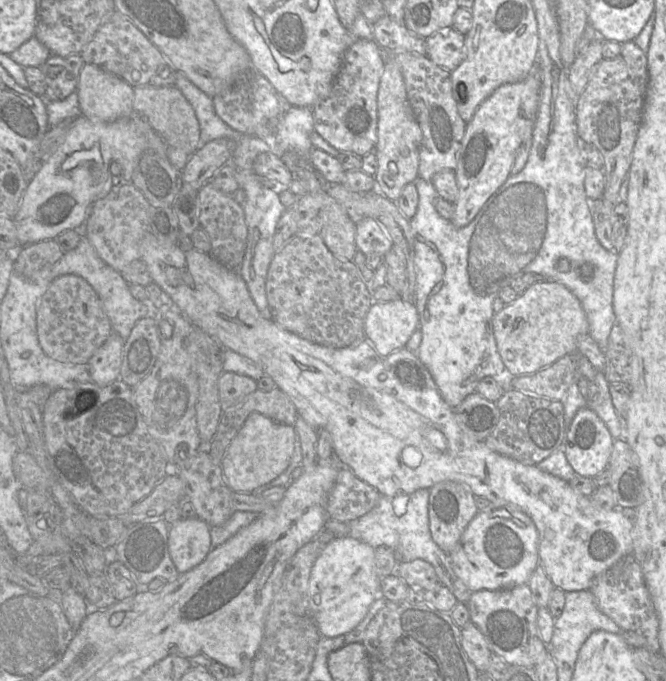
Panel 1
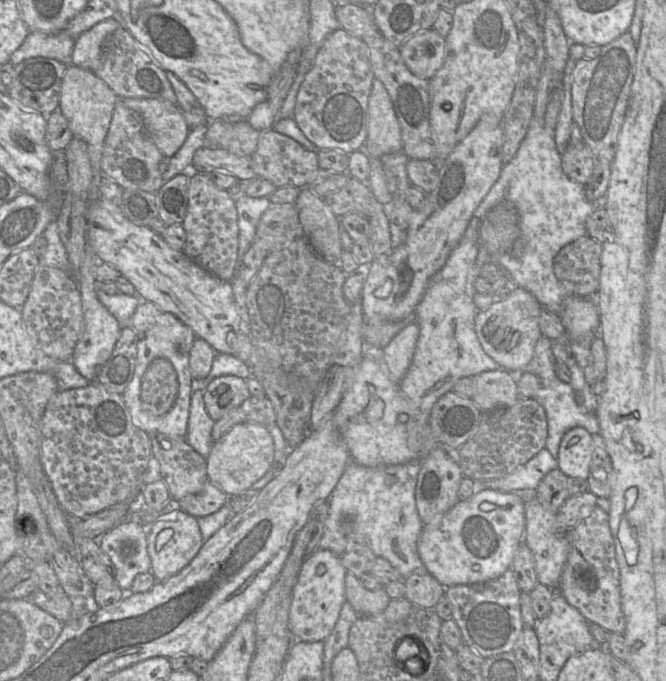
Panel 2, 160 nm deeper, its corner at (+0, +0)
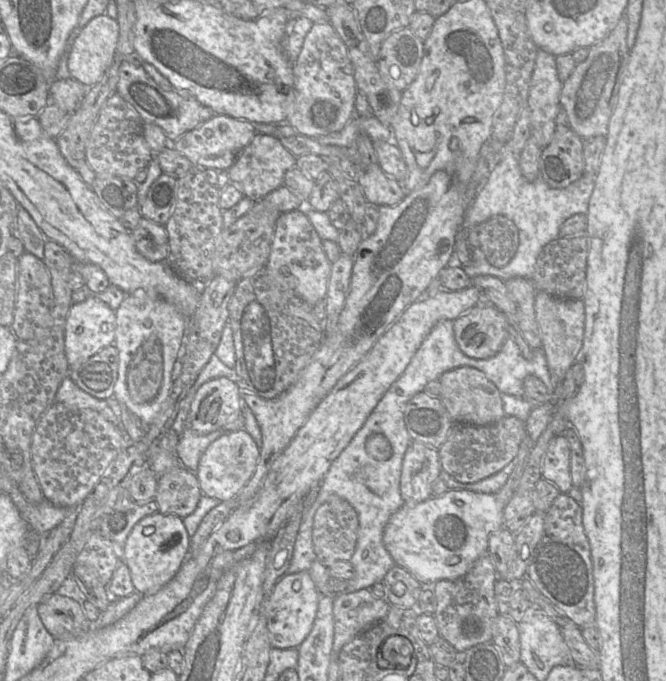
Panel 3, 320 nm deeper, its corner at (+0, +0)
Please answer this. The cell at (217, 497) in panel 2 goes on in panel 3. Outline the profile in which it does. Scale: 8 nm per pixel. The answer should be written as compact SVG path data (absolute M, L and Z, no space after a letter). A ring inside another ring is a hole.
M176 467L158 476L154 501L161 514L176 515L183 519L196 509L202 496L196 473L185 467Z

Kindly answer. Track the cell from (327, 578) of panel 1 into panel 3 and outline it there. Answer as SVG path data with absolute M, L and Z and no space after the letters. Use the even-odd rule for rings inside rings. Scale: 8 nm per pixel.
M308 571L285 574L275 585L272 593L265 598L262 613L267 622L269 640L273 648L294 649L310 633L321 594L317 590Z

